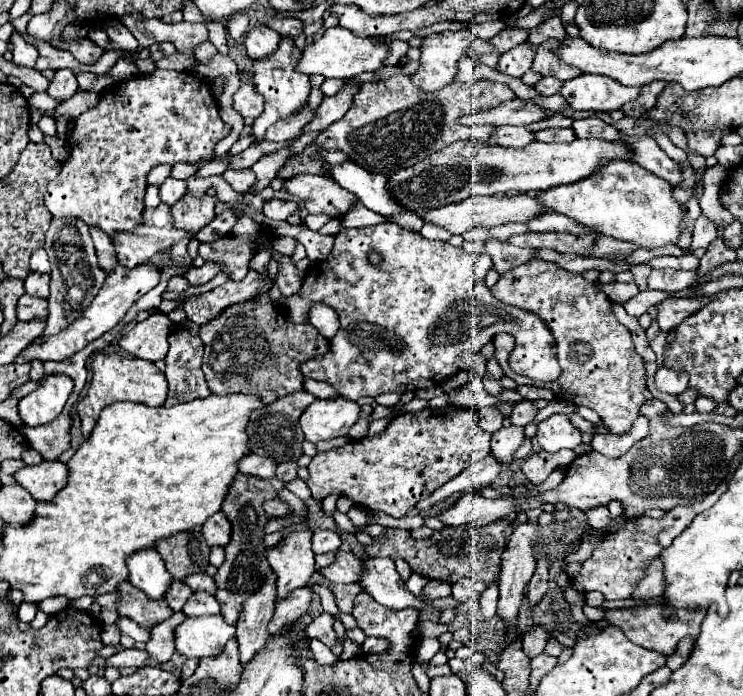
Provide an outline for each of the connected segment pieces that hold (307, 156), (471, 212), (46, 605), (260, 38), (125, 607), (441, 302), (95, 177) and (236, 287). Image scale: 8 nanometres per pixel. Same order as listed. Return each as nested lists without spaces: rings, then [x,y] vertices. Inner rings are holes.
[[[315,144],[308,145],[302,153],[298,155],[290,155],[286,159],[286,163],[278,169],[276,177],[282,177],[282,179],[290,179],[294,175],[306,175],[306,173],[322,173],[322,161],[320,159],[312,159],[311,156],[318,150],[318,146]]]
[[[514,195],[514,197],[468,197],[460,203],[452,203],[452,205],[444,205],[438,209],[428,209],[426,213],[422,213],[422,221],[424,223],[434,223],[438,227],[444,227],[446,231],[450,231],[452,235],[462,235],[464,231],[472,229],[472,227],[496,227],[496,225],[504,225],[504,223],[528,223],[530,219],[546,213],[548,209],[544,209],[538,199],[528,197],[528,195]]]
[[[50,597],[50,599],[44,599],[42,603],[38,603],[38,609],[44,611],[46,615],[52,615],[56,611],[62,611],[68,607],[68,599],[66,597]]]
[[[258,25],[250,29],[244,37],[244,47],[248,51],[248,57],[256,61],[256,59],[272,55],[278,49],[278,39],[280,35],[266,25]]]
[[[122,581],[116,593],[120,595],[116,609],[118,617],[130,617],[144,629],[152,629],[174,613],[164,599],[146,599],[146,595],[142,595],[142,591],[138,591],[130,581]]]
[[[380,223],[380,225],[372,225],[372,227],[362,227],[362,229],[342,229],[338,235],[336,235],[336,241],[334,241],[334,247],[332,247],[332,253],[324,259],[324,261],[316,261],[308,267],[306,275],[304,275],[304,281],[302,281],[302,289],[296,293],[296,295],[290,295],[284,299],[284,309],[286,309],[286,315],[294,321],[294,323],[306,323],[308,321],[308,311],[314,303],[324,303],[328,307],[332,307],[336,313],[338,313],[338,319],[340,319],[340,329],[338,333],[330,339],[330,351],[318,359],[310,359],[306,363],[302,363],[302,375],[304,377],[310,377],[310,379],[316,379],[316,381],[324,381],[324,383],[330,383],[338,395],[346,397],[346,399],[352,399],[356,401],[358,397],[376,397],[376,395],[382,395],[382,393],[406,393],[406,391],[418,391],[418,389],[424,389],[424,387],[432,387],[432,385],[440,385],[446,377],[458,373],[464,369],[464,361],[468,361],[470,355],[478,353],[488,341],[492,341],[492,337],[496,333],[510,333],[514,335],[516,339],[516,347],[512,349],[510,353],[510,367],[518,373],[518,375],[524,375],[524,377],[530,377],[530,379],[536,379],[536,381],[554,381],[560,377],[562,369],[558,365],[558,359],[556,359],[556,343],[554,343],[554,337],[552,333],[546,329],[546,325],[530,311],[520,311],[516,307],[510,307],[510,305],[504,305],[500,303],[492,293],[490,289],[484,285],[484,279],[488,275],[488,271],[492,269],[492,259],[490,255],[486,253],[478,253],[478,255],[470,255],[468,251],[464,249],[456,249],[452,247],[450,243],[444,243],[444,241],[428,241],[424,239],[420,233],[412,233],[412,231],[406,231],[394,223]],[[368,251],[378,251],[382,255],[382,263],[380,265],[370,265],[368,263]]]
[[[156,69],[150,75],[136,75],[124,83],[104,91],[100,103],[74,121],[70,135],[70,157],[62,163],[60,175],[48,183],[44,205],[56,217],[80,217],[90,227],[102,229],[106,235],[118,231],[132,231],[142,223],[146,175],[160,163],[190,163],[202,165],[214,159],[214,147],[230,133],[230,125],[218,115],[216,99],[212,97],[210,83],[198,79],[188,71],[162,71]]]
[[[250,271],[242,281],[226,281],[224,285],[204,295],[190,297],[182,309],[186,311],[188,321],[196,325],[206,325],[210,323],[210,319],[216,319],[226,307],[248,301],[260,289],[260,285],[260,275],[256,271]]]

